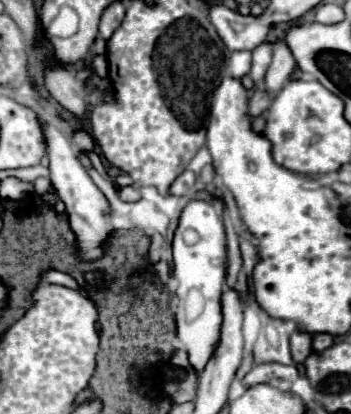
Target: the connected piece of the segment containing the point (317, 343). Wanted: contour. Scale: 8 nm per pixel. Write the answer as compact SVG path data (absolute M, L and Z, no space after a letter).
M316 333L312 337L312 349L314 351L324 351L334 343L334 337L330 333Z

